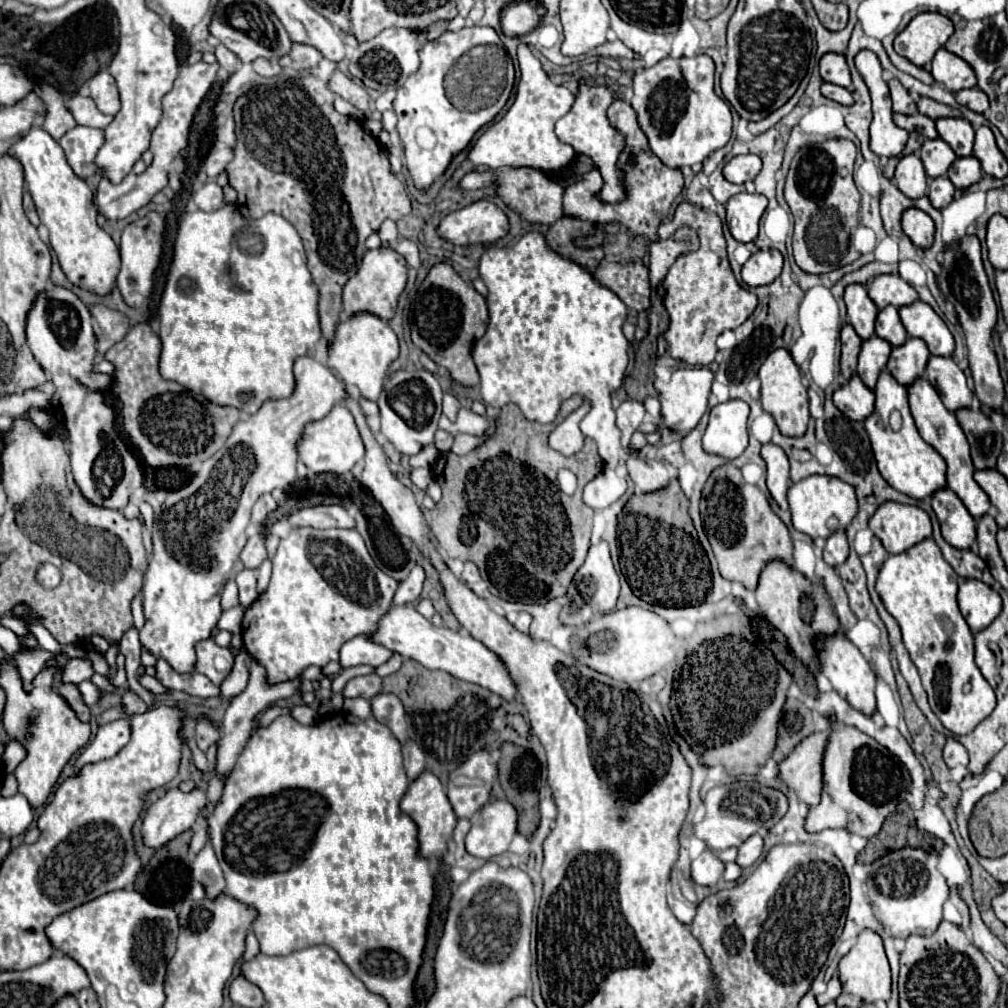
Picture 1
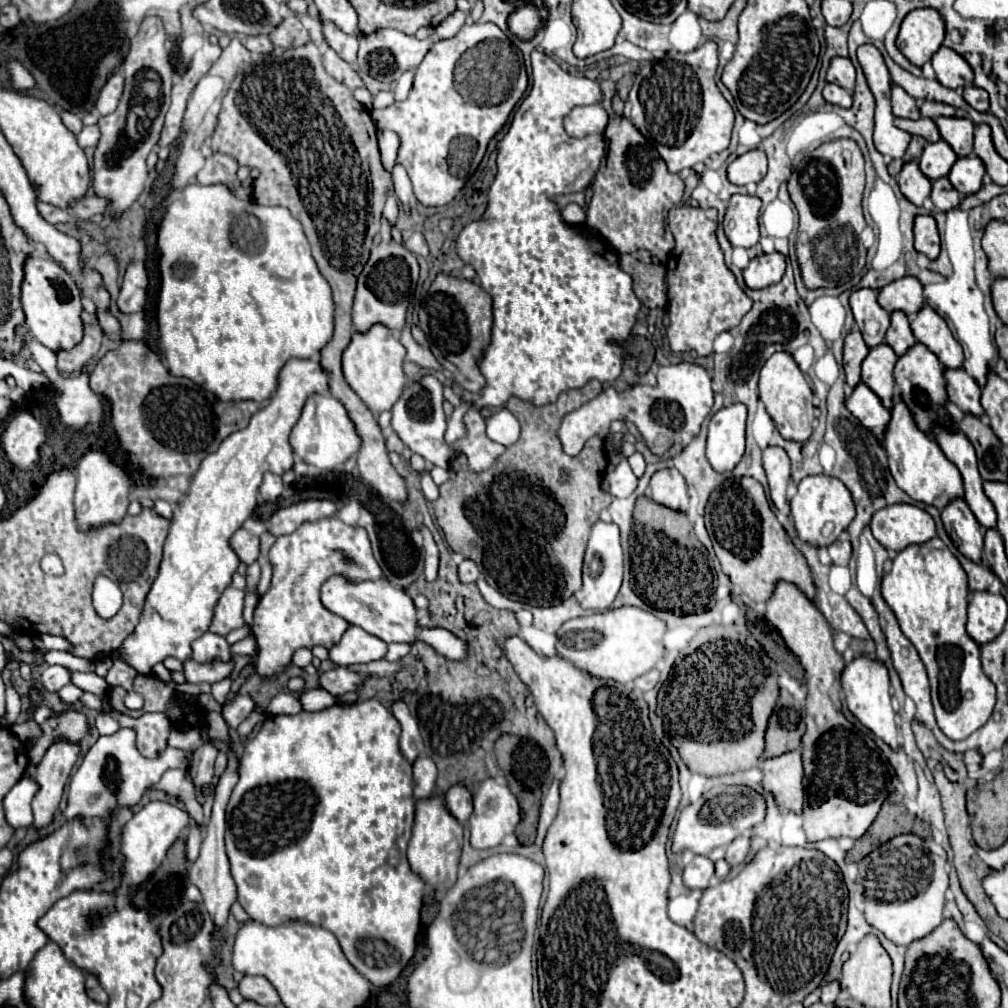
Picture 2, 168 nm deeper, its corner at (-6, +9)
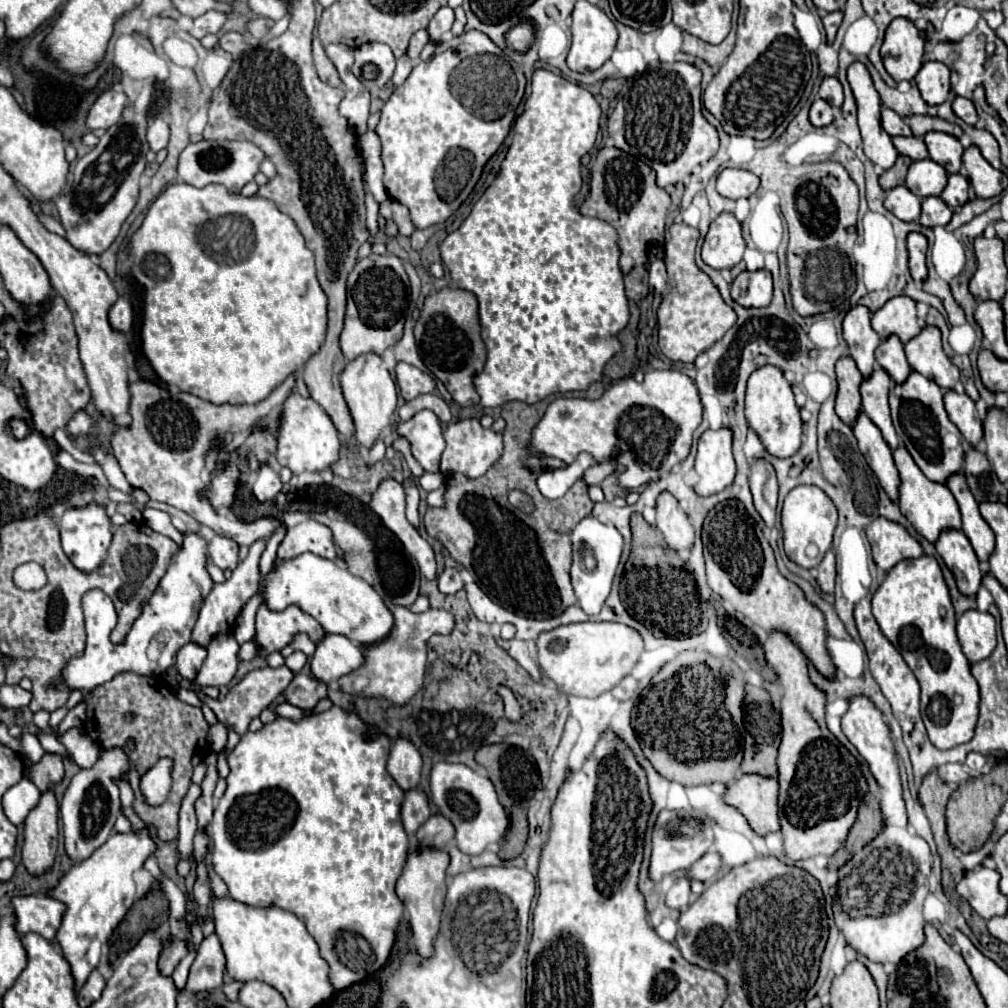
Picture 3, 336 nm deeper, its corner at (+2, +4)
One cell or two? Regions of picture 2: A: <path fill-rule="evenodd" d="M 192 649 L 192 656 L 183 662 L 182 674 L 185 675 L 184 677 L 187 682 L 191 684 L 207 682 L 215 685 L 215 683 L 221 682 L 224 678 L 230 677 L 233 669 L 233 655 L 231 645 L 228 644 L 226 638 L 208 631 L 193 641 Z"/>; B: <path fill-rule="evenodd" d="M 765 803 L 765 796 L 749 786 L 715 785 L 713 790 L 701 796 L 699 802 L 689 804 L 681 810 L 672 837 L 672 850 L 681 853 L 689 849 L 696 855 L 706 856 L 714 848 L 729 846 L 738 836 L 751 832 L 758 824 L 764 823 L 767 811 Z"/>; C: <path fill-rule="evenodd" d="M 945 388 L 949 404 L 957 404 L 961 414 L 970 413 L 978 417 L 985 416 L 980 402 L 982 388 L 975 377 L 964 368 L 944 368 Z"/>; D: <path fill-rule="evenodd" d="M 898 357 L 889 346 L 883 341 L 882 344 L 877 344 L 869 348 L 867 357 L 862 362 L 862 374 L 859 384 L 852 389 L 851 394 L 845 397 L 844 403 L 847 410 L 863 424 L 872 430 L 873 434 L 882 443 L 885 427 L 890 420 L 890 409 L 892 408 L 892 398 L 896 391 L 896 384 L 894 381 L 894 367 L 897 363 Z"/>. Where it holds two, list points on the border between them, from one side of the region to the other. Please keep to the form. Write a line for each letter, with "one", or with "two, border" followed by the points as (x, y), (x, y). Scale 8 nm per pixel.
A: two, border (189, 657), (200, 662), (213, 660), (231, 662)
B: one
C: one
D: two, border (860, 381), (875, 394), (889, 409)

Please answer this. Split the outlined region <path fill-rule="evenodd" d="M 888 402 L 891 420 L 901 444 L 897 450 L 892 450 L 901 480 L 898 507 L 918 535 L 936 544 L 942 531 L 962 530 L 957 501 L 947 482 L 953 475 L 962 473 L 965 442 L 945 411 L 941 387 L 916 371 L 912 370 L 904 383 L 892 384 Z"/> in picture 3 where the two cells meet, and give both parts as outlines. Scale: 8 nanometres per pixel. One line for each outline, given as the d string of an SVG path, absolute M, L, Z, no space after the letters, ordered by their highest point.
M912 370L904 383L892 384L888 402L891 420L900 444L910 453L913 462L929 481L944 486L953 475L962 473L965 442L945 411L944 392L937 383Z
M900 445L897 450L892 450L892 455L901 480L898 507L901 514L911 523L913 530L932 544L936 544L942 531L962 530L962 518L957 501L953 498L947 484L941 486L939 483L929 481L916 463L913 462L913 458L904 449L904 446Z

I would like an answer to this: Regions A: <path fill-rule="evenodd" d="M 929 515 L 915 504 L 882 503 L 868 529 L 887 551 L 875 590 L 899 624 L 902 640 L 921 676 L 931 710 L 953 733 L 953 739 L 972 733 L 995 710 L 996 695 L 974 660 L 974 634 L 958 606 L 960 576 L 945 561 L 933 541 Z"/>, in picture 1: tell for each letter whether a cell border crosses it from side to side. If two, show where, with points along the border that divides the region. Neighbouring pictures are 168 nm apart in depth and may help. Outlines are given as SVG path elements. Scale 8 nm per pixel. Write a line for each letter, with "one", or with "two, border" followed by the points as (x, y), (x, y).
A: two, border (930, 538), (920, 540), (897, 554), (888, 554)

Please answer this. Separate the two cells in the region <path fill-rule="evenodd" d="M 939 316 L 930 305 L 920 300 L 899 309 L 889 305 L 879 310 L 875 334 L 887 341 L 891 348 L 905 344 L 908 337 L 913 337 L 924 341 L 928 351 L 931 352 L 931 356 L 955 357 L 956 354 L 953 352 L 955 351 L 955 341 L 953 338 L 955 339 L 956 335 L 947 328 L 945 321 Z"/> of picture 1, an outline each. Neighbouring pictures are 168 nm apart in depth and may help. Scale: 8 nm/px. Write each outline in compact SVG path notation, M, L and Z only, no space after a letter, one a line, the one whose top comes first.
M915 301L912 305L898 309L901 324L908 337L921 339L927 345L931 356L955 357L956 338L940 315L924 301Z
M891 305L880 309L876 319L875 334L891 345L891 348L899 347L906 343L908 335L901 324L899 311Z

